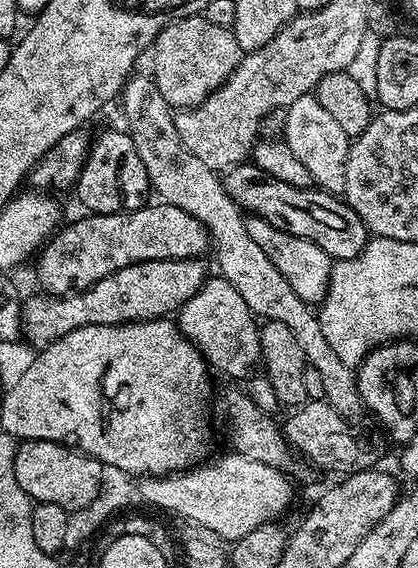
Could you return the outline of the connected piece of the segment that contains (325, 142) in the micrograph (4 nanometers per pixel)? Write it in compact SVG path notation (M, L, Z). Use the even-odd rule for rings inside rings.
M311 93L304 97L296 97L292 105L285 108L286 130L284 142L296 157L296 161L308 168L314 183L331 195L341 196L346 190L346 166L350 156L351 136L340 129L338 122L324 109L317 94Z

